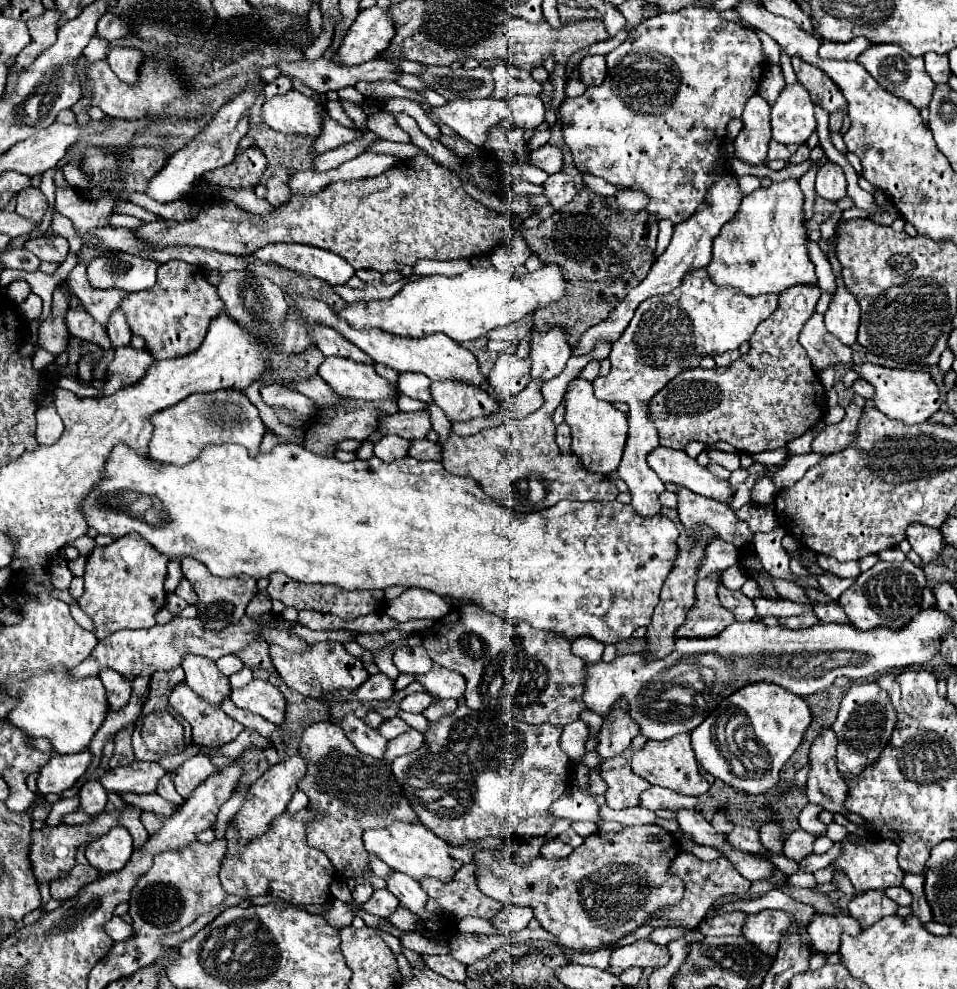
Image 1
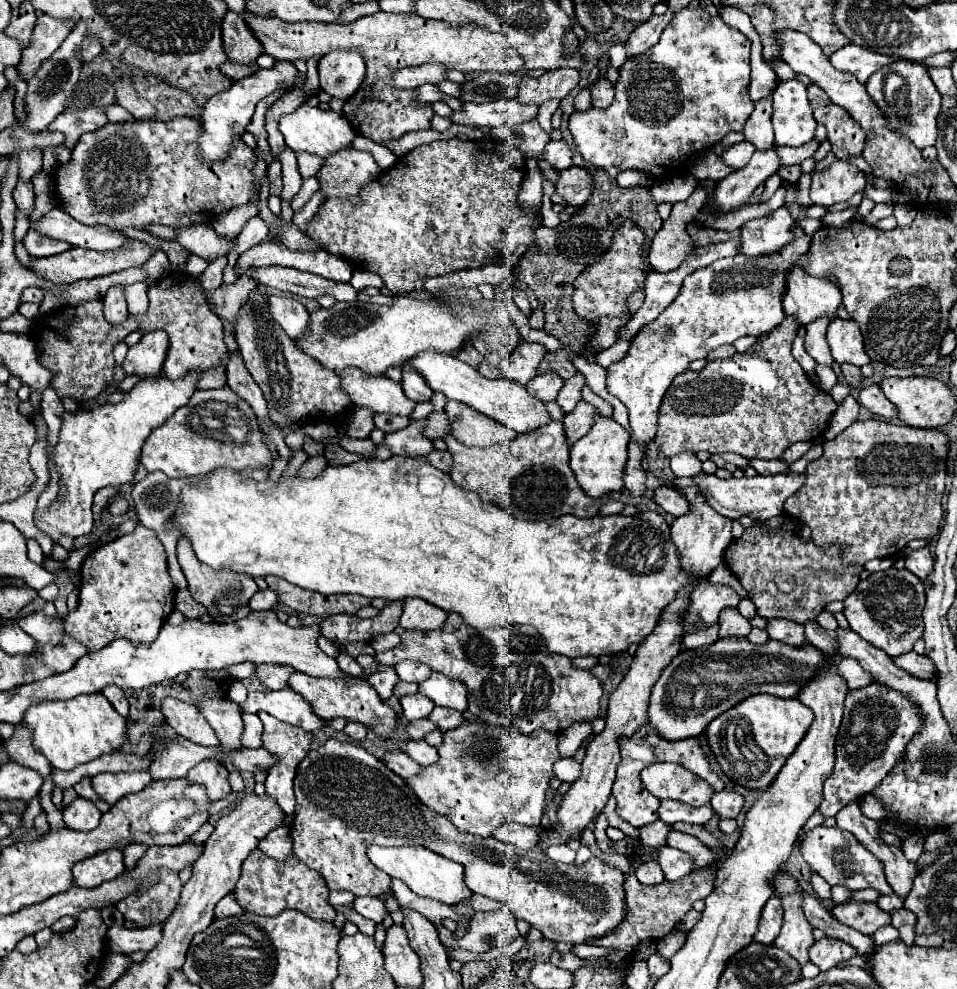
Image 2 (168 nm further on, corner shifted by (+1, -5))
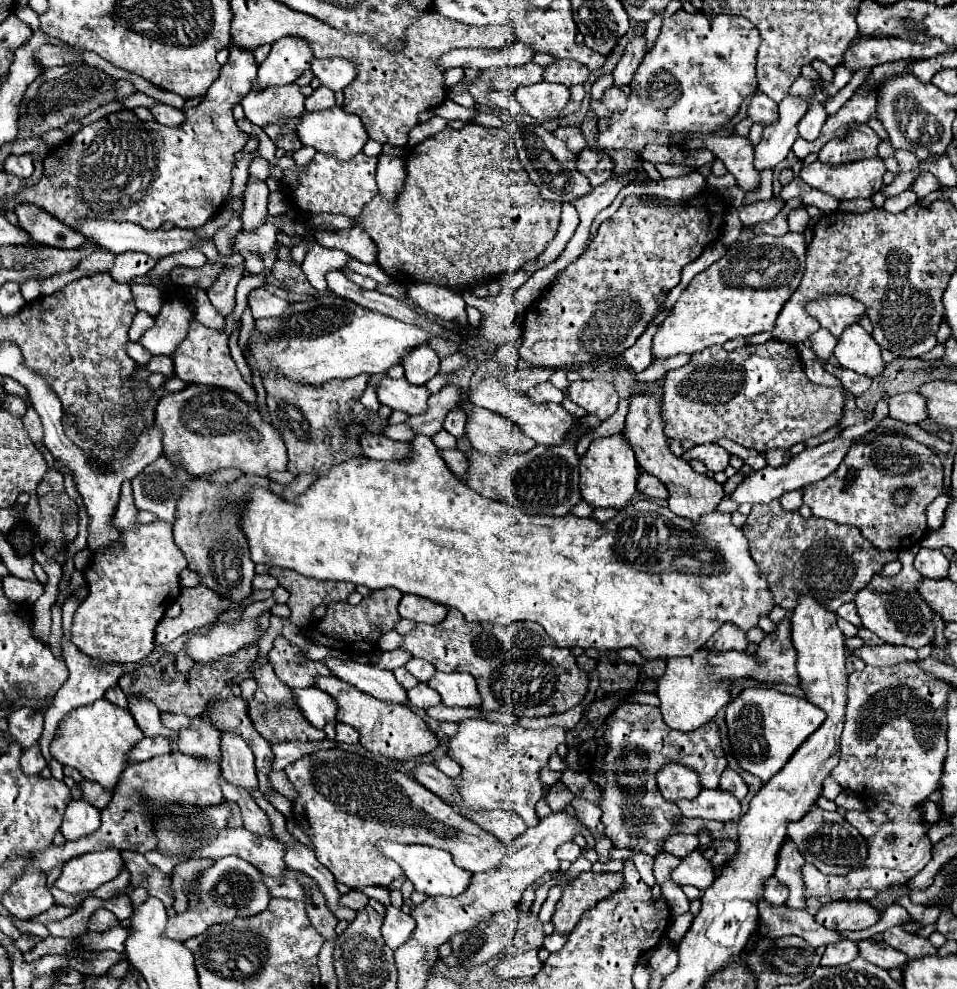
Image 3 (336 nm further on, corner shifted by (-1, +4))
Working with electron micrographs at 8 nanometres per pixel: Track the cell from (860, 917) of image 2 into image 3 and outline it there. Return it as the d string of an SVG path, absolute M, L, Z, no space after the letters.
M833 901L819 909L815 921L835 931L863 931L879 921L879 911L863 901Z

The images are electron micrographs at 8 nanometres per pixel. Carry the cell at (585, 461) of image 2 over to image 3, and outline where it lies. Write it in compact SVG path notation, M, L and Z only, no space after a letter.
M611 435L611 437L591 441L591 447L581 459L579 469L581 469L581 477L579 477L581 499L591 507L623 509L635 495L639 467L637 467L633 449L625 445L621 435Z

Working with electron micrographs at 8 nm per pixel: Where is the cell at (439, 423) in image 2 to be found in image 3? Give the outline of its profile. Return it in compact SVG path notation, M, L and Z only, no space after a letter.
M455 407L453 411L447 413L445 417L445 423L443 423L443 429L449 431L453 437L461 437L465 433L465 423L467 423L467 415L461 407Z

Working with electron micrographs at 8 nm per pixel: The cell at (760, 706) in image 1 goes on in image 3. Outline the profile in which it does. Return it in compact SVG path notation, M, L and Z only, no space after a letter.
M745 689L737 699L727 705L727 727L733 757L737 763L767 783L775 773L783 769L797 747L815 733L825 721L825 711L811 701L779 693L777 689Z

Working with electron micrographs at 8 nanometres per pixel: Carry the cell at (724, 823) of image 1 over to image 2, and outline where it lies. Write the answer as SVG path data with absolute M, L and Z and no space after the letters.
M721 790L721 792L715 792L713 798L711 798L711 806L715 810L715 814L725 820L725 818L737 818L739 812L743 810L743 796L733 792L733 790Z

